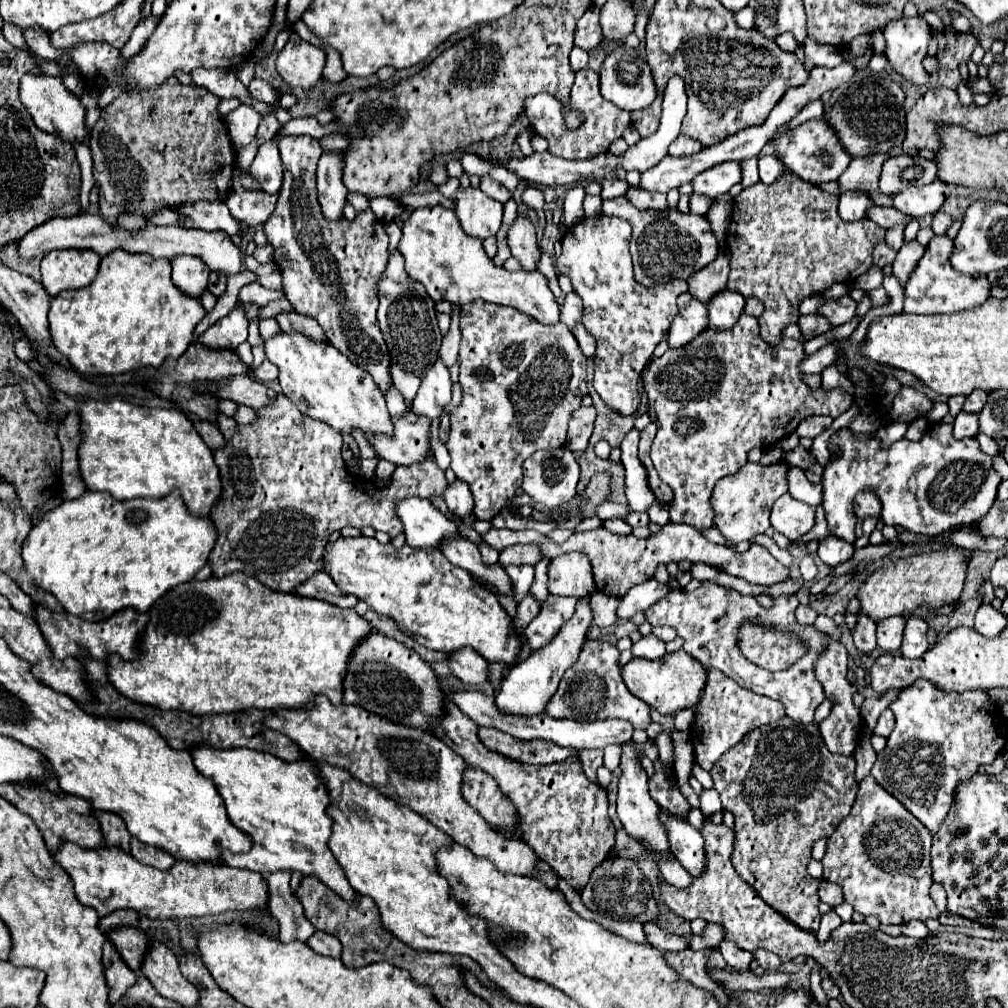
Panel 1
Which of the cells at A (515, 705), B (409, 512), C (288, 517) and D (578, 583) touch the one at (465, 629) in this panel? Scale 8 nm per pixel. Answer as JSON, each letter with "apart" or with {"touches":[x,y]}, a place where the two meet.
{"A":{"touches":[511,667]},"B":{"touches":[423,548]},"C":{"touches":[324,555]},"D":"apart"}

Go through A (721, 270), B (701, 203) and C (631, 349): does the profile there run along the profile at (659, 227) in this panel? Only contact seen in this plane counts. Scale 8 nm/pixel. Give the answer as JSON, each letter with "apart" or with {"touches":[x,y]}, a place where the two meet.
{"A":{"touches":[707,265]},"B":{"touches":[697,214]},"C":{"touches":[632,260]}}

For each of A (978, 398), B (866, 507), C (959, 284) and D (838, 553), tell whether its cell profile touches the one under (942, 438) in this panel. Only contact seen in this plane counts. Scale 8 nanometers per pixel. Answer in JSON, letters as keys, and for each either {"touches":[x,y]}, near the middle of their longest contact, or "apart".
{"A":"apart","B":{"touches":[870,493]},"C":"apart","D":{"touches":[842,538]}}

